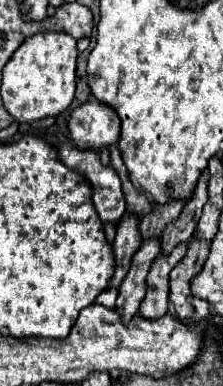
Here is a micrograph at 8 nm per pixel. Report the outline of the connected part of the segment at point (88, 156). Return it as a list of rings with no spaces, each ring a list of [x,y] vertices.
[[[56,145],[60,153],[60,161],[74,171],[80,171],[84,179],[92,187],[92,203],[96,207],[98,217],[104,223],[118,223],[124,215],[126,203],[120,187],[120,179],[112,167],[104,167],[100,163],[98,151],[80,151],[74,145]]]

